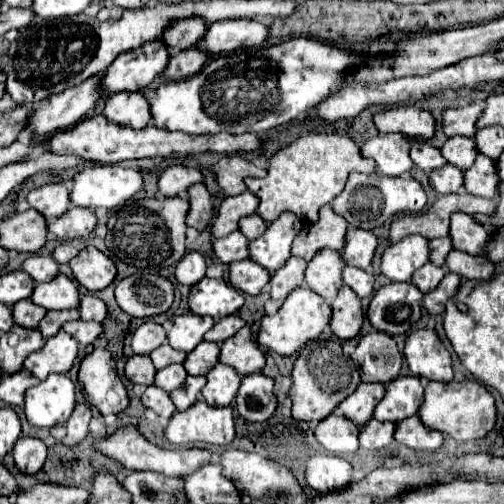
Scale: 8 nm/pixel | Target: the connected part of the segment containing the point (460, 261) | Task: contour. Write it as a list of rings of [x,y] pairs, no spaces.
[[[455,249],[447,255],[445,267],[451,273],[461,275],[463,279],[475,279],[475,281],[491,279],[493,277],[493,271],[495,271],[495,265],[489,263],[489,259],[485,259],[481,255],[479,257],[473,257],[473,255],[455,251]]]

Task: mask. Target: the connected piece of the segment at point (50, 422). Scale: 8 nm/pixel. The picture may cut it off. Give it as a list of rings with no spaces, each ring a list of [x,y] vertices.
[[[53,373],[25,393],[25,417],[35,427],[63,425],[75,407],[73,381],[63,373]]]

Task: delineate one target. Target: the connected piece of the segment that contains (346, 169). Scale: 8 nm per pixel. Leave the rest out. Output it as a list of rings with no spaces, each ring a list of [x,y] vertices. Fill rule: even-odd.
[[[307,133],[295,139],[291,145],[275,151],[269,157],[267,175],[261,179],[247,177],[247,189],[259,197],[257,213],[267,223],[277,219],[283,209],[293,211],[301,221],[315,223],[319,215],[319,207],[327,205],[343,191],[345,179],[351,171],[359,173],[373,173],[375,163],[359,153],[359,145],[353,143],[349,137],[337,137],[333,133]]]

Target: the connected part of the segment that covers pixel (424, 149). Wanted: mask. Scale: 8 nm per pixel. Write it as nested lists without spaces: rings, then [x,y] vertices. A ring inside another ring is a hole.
[[[413,141],[409,155],[411,155],[413,163],[417,167],[421,167],[425,173],[429,173],[429,171],[433,171],[433,169],[437,169],[437,167],[441,167],[441,165],[447,163],[443,159],[443,155],[439,153],[439,149],[433,147],[433,145],[429,145],[427,141]]]

